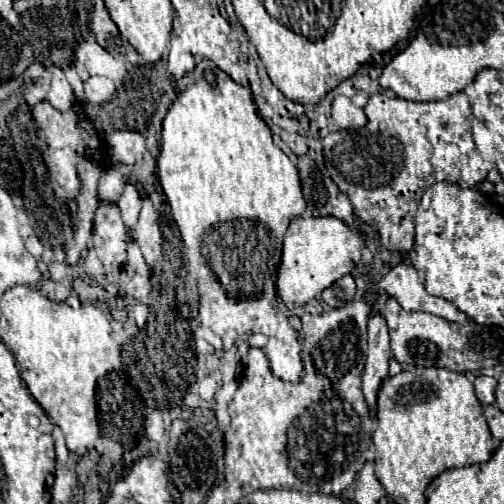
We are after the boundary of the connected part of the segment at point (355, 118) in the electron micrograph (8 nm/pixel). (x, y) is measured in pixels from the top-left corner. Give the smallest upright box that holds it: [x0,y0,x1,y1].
[332,95,364,129]

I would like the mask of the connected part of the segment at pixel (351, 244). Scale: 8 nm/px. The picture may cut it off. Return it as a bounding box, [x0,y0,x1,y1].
[278,217,362,309]

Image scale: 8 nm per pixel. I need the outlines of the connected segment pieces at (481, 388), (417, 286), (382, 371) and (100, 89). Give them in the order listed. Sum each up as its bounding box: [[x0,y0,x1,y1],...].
[[474,375,496,405],[372,263,468,323],[362,311,392,407],[84,77,114,103]]

